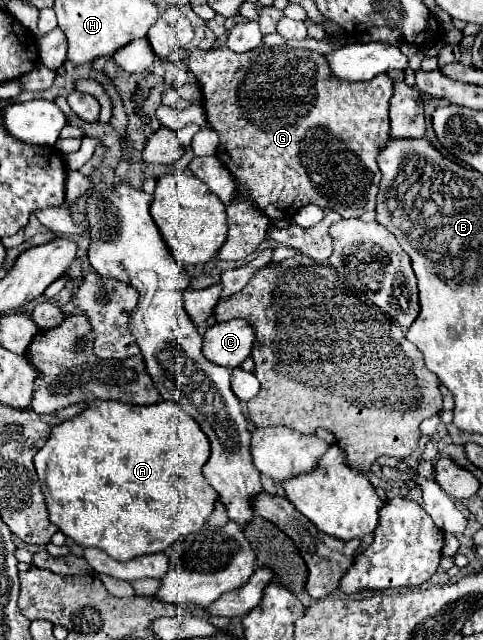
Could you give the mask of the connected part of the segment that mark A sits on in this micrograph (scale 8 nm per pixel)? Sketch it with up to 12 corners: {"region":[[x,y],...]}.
{"region":[[97,400],[35,454],[49,520],[115,560],[197,532],[209,440]]}

